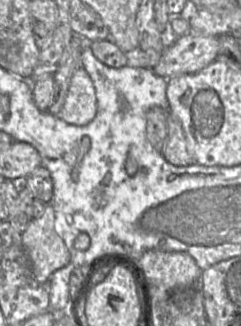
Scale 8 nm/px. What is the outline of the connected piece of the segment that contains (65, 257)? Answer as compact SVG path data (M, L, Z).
M51 202L46 204L42 217L33 219L22 232L22 243L33 276L41 284L47 284L51 275L71 260L69 249L55 230L55 211Z

